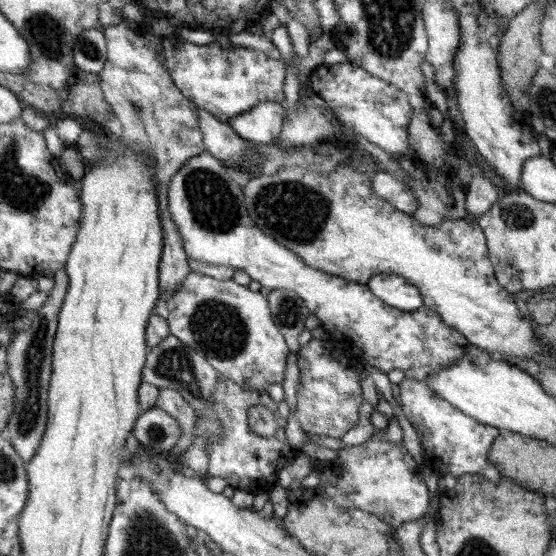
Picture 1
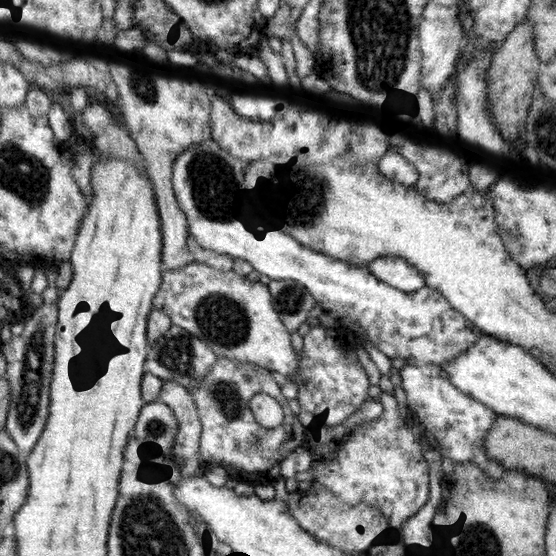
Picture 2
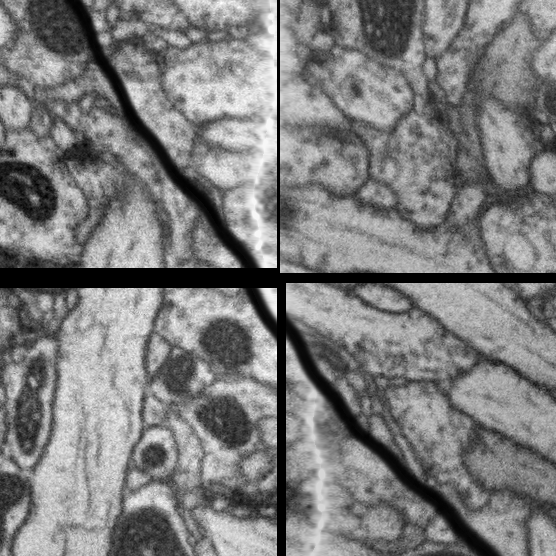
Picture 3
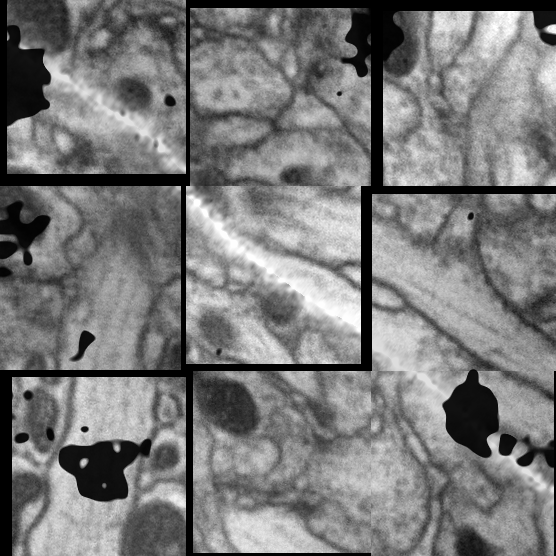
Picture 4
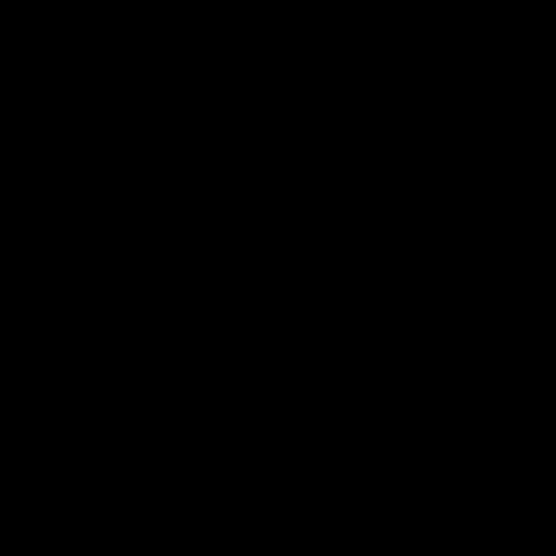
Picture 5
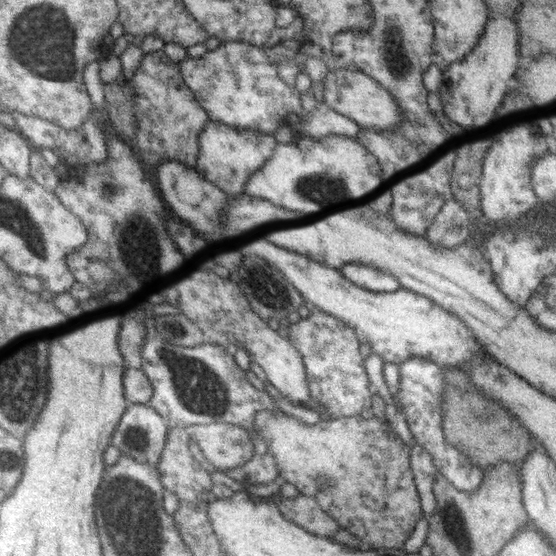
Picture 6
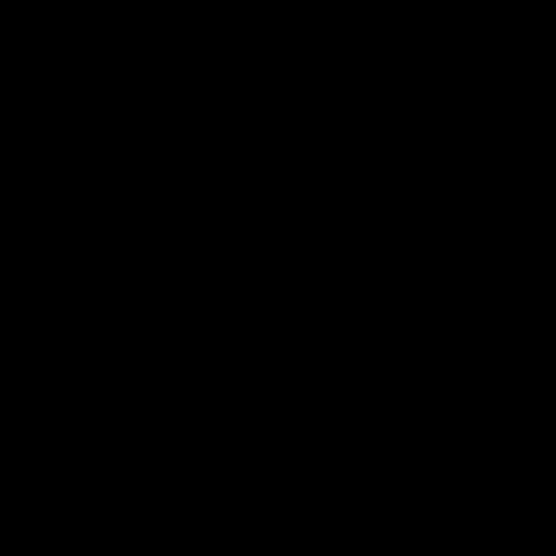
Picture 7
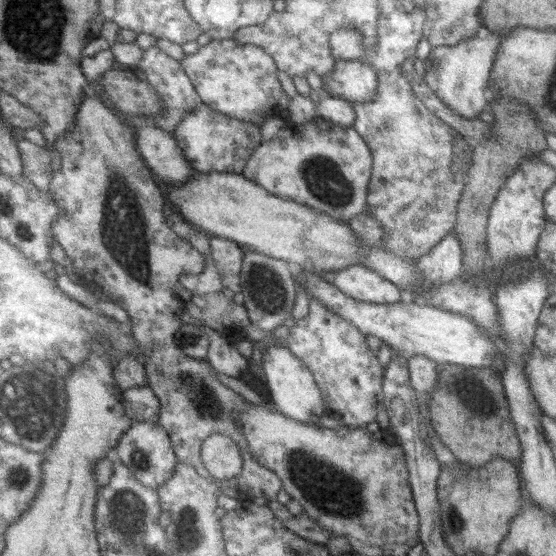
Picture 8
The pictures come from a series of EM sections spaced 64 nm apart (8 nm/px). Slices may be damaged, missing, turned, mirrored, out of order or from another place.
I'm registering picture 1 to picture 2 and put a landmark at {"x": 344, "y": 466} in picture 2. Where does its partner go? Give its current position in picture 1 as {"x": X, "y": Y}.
{"x": 341, "y": 476}

